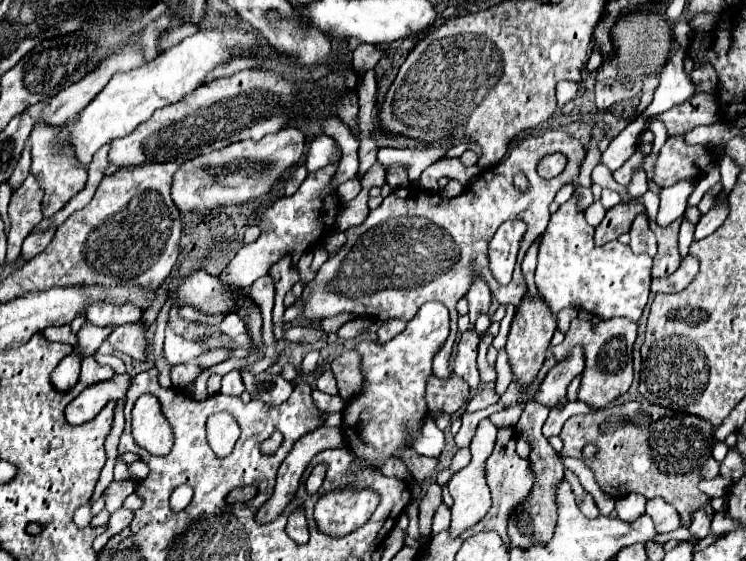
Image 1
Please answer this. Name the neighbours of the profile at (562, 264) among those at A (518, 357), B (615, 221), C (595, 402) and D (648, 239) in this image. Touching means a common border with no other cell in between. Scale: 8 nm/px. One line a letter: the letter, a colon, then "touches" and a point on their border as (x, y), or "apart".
A: touches (548, 305)
B: touches (604, 243)
C: touches (618, 317)
D: touches (638, 253)

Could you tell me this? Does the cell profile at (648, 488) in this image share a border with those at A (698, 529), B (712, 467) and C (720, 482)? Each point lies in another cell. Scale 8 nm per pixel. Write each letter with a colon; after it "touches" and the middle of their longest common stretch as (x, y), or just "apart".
A: touches (693, 514)
B: touches (702, 465)
C: touches (702, 491)

